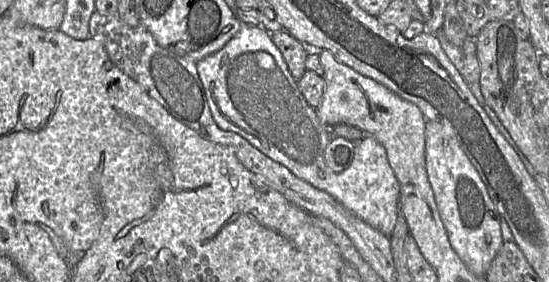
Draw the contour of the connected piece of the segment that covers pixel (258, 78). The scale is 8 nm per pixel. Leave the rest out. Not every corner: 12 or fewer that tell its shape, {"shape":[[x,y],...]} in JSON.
{"shape":[[242,24],[196,62],[218,127],[390,237],[385,148],[332,139],[271,34]]}

